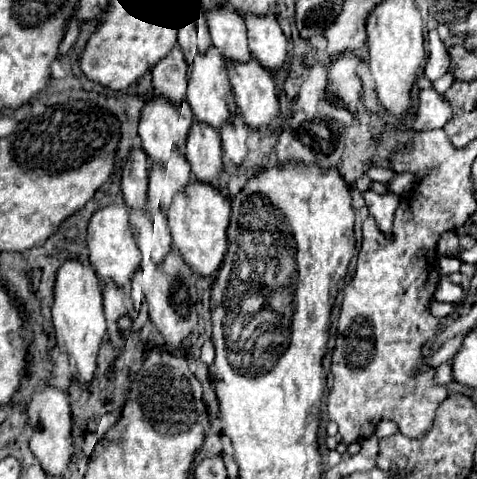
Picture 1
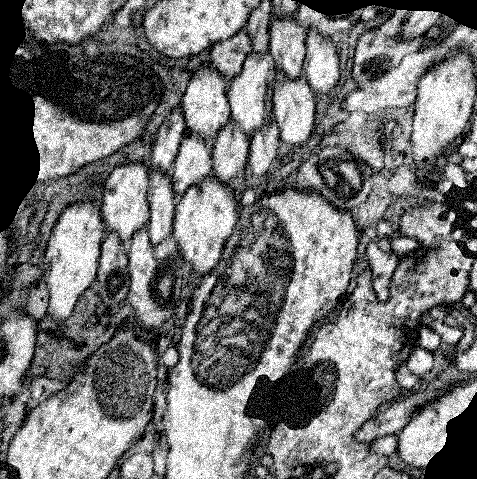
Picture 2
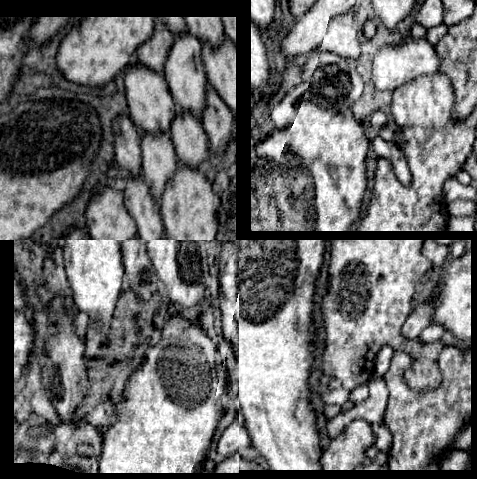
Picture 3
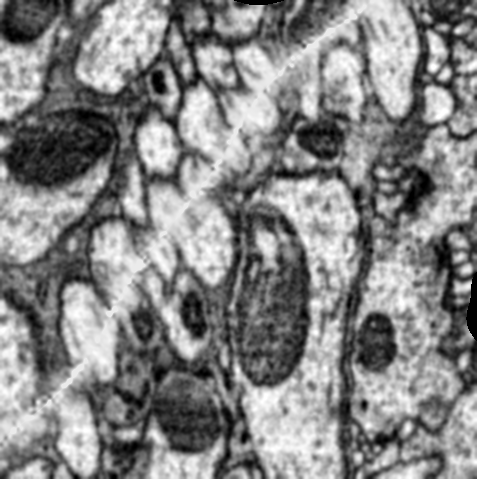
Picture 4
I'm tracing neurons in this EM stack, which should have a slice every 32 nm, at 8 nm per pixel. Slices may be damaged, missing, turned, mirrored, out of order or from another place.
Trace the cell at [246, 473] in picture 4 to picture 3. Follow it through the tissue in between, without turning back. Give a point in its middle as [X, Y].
[235, 438]

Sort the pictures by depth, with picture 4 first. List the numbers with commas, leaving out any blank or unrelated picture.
4, 1, 2, 3

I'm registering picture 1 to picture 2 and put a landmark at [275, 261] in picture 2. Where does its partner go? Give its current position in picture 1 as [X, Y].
[278, 236]

